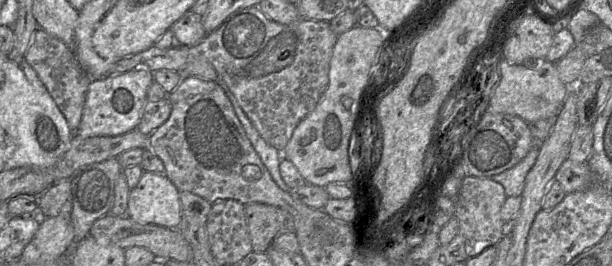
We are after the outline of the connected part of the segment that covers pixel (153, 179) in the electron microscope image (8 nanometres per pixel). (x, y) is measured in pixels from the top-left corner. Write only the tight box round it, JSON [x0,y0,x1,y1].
[126,172,181,229]

